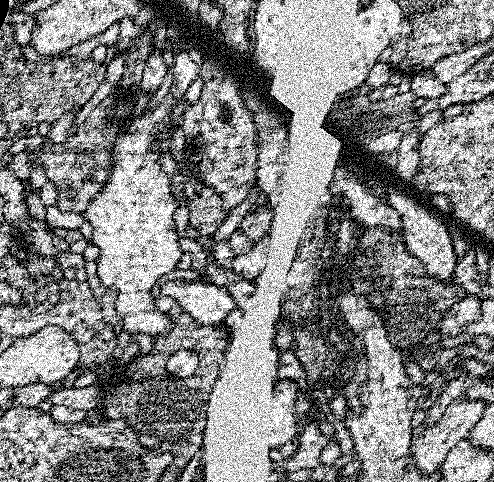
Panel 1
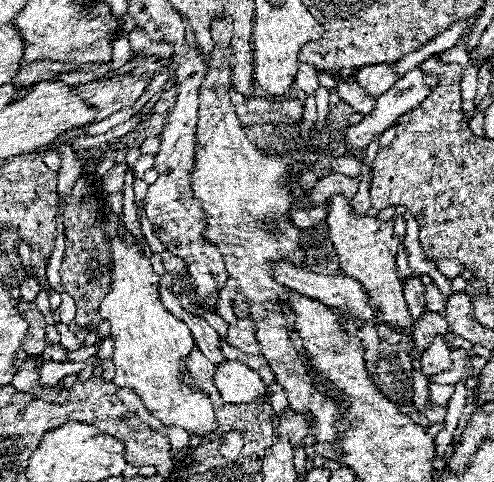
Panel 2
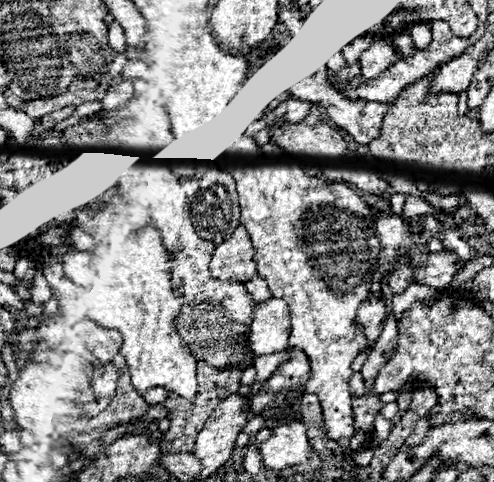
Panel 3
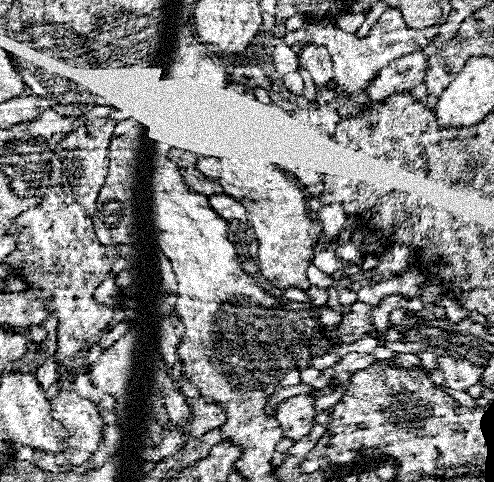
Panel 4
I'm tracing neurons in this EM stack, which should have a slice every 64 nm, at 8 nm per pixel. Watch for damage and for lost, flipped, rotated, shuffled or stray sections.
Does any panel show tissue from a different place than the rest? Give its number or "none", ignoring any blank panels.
none

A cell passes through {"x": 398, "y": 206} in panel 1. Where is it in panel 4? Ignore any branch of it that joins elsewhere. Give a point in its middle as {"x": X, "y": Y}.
{"x": 287, "y": 240}

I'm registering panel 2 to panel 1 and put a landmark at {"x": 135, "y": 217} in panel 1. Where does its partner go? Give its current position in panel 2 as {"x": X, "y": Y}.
{"x": 136, "y": 298}

